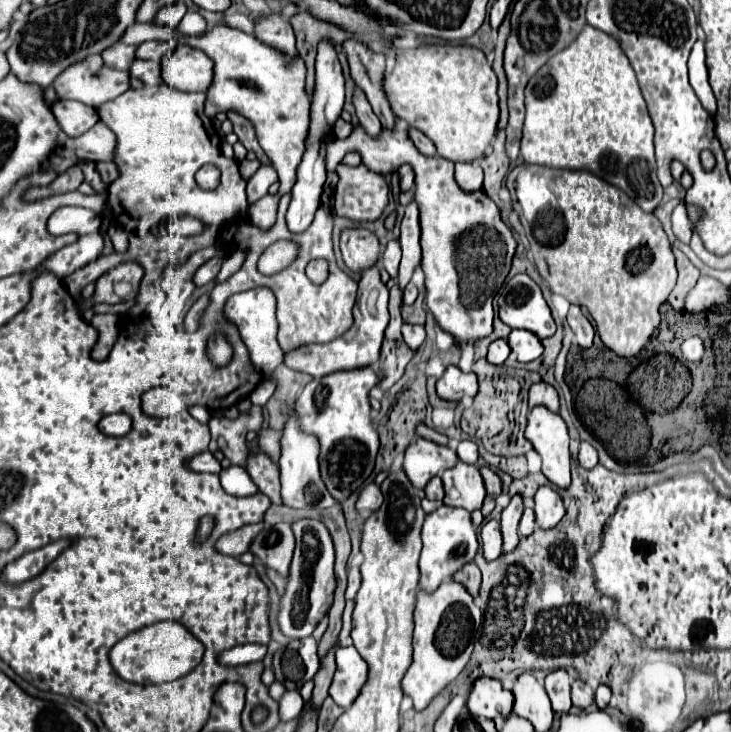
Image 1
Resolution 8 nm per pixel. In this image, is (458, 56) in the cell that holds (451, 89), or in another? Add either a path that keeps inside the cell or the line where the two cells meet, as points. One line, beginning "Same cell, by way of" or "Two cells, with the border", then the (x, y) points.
Same cell, by way of (452, 71)

